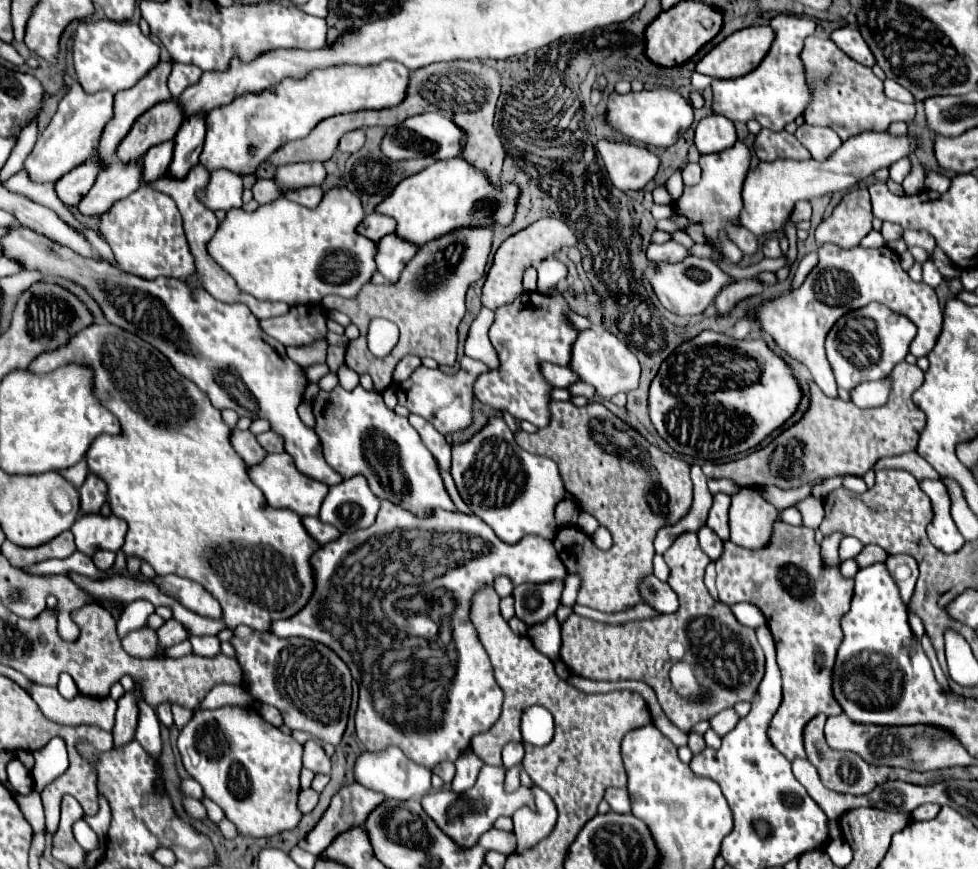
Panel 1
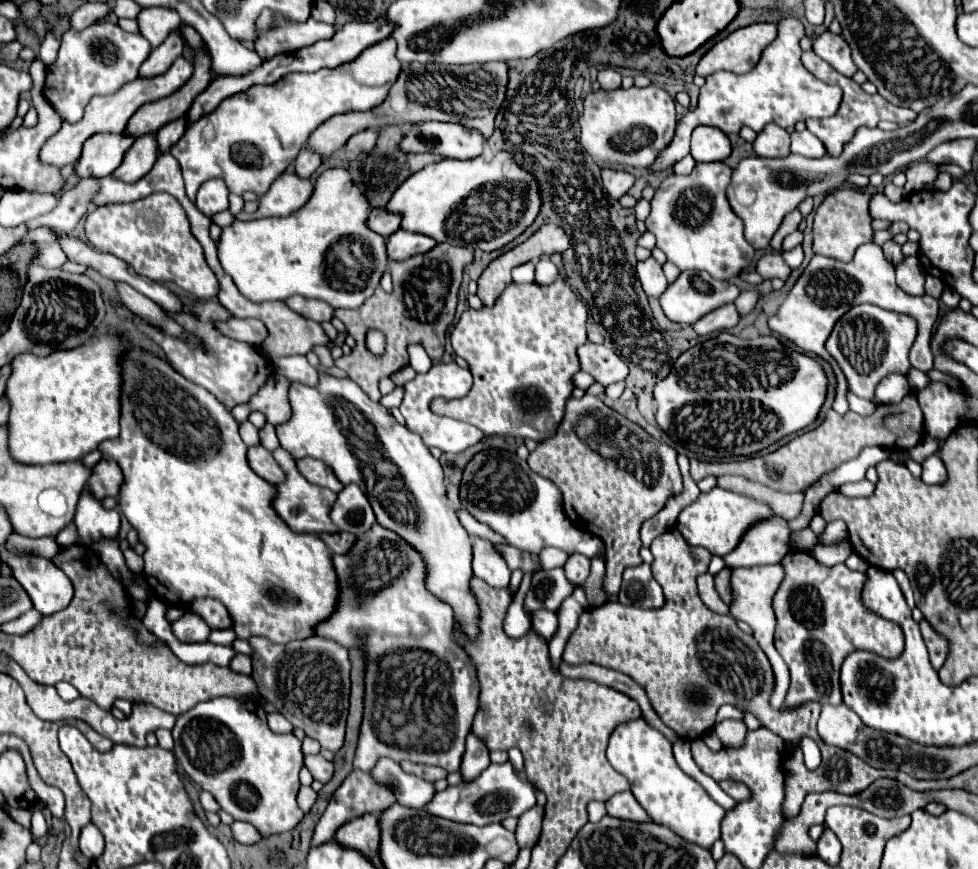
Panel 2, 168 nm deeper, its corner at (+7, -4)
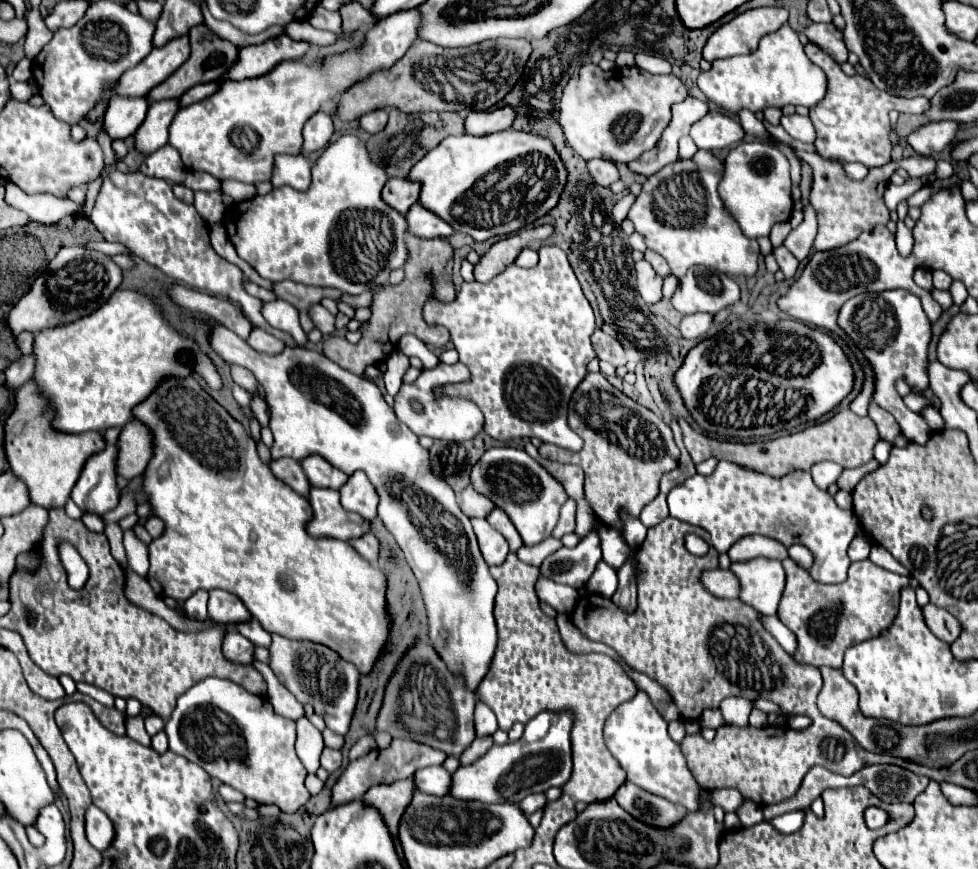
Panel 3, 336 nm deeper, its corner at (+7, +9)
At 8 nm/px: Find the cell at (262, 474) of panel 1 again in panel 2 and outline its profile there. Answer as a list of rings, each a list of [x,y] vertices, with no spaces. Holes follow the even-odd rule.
[[[276,449],[276,463],[284,469],[286,473],[286,481],[276,485],[278,495],[276,495],[276,511],[278,515],[286,521],[286,525],[296,531],[296,533],[338,533],[340,529],[336,529],[336,525],[330,519],[330,509],[332,509],[332,501],[336,501],[336,493],[330,489],[322,489],[316,485],[310,485],[296,469],[294,459],[282,449]]]

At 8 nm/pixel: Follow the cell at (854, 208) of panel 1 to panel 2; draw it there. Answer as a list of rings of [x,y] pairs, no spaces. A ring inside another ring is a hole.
[[[850,187],[828,193],[814,213],[814,243],[812,243],[814,253],[838,261],[850,261],[854,257],[854,251],[860,245],[872,241],[874,229],[872,229],[872,217],[868,209],[870,199],[872,193],[850,189]]]

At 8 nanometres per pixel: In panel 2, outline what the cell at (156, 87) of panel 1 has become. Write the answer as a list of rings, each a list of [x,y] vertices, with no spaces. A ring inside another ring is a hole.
[[[180,29],[170,31],[166,41],[160,47],[152,49],[148,59],[142,63],[140,77],[154,77],[154,75],[166,73],[170,69],[170,65],[174,63],[174,59],[182,55],[182,49],[184,49],[184,37],[182,37]]]

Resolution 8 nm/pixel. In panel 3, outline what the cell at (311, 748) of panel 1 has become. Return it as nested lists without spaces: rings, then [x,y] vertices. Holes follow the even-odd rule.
[[[324,748],[322,750],[322,756],[320,756],[320,764],[326,772],[334,772],[340,768],[342,764],[342,754],[340,750],[332,750],[332,748]]]

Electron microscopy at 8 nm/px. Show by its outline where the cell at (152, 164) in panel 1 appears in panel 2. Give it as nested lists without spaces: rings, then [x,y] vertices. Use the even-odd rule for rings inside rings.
[[[186,117],[182,119],[176,119],[168,125],[164,125],[160,131],[158,131],[158,145],[160,145],[160,151],[168,151],[186,131]]]

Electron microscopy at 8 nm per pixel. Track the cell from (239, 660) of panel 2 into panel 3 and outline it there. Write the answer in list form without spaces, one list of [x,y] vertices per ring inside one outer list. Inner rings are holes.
[[[255,658],[253,666],[262,672],[262,675],[267,683],[267,698],[272,702],[274,706],[274,712],[284,716],[284,718],[290,718],[290,720],[298,720],[304,716],[304,708],[302,704],[284,688],[283,684],[274,674],[272,674],[271,668],[268,665],[260,662]]]

